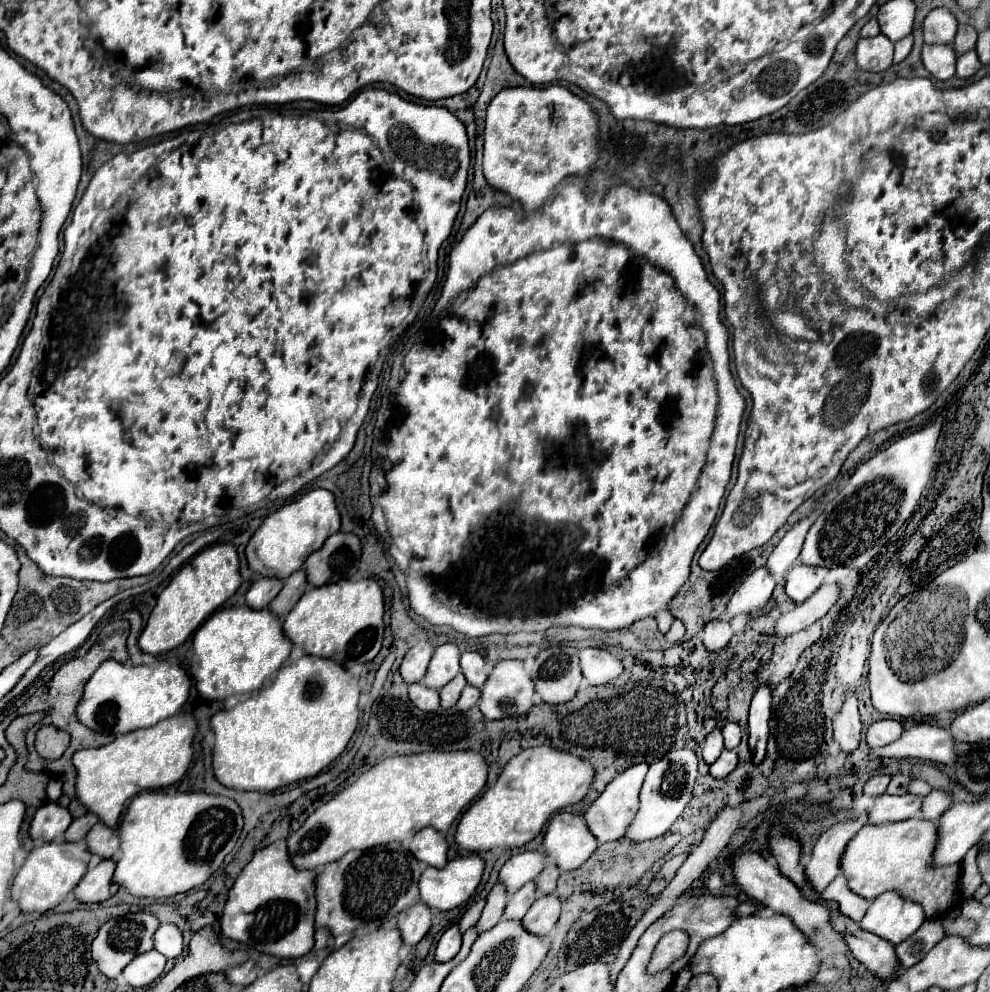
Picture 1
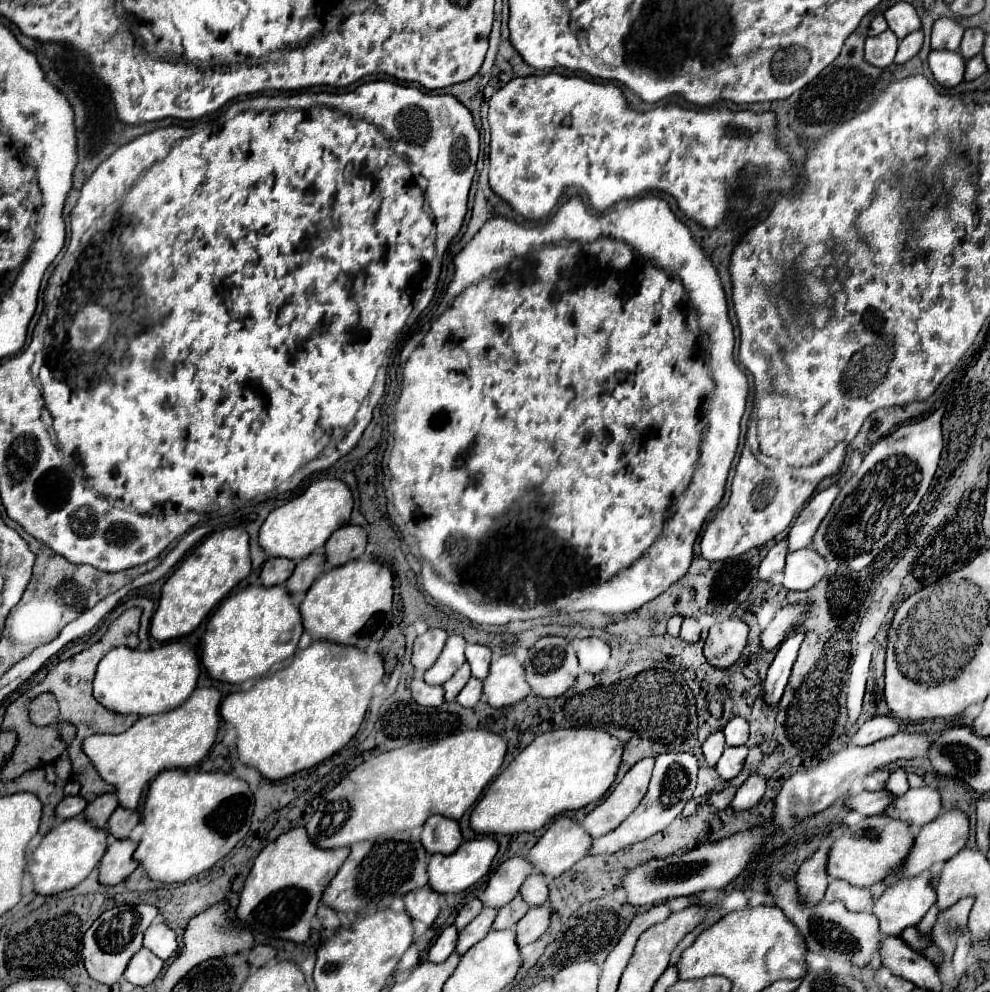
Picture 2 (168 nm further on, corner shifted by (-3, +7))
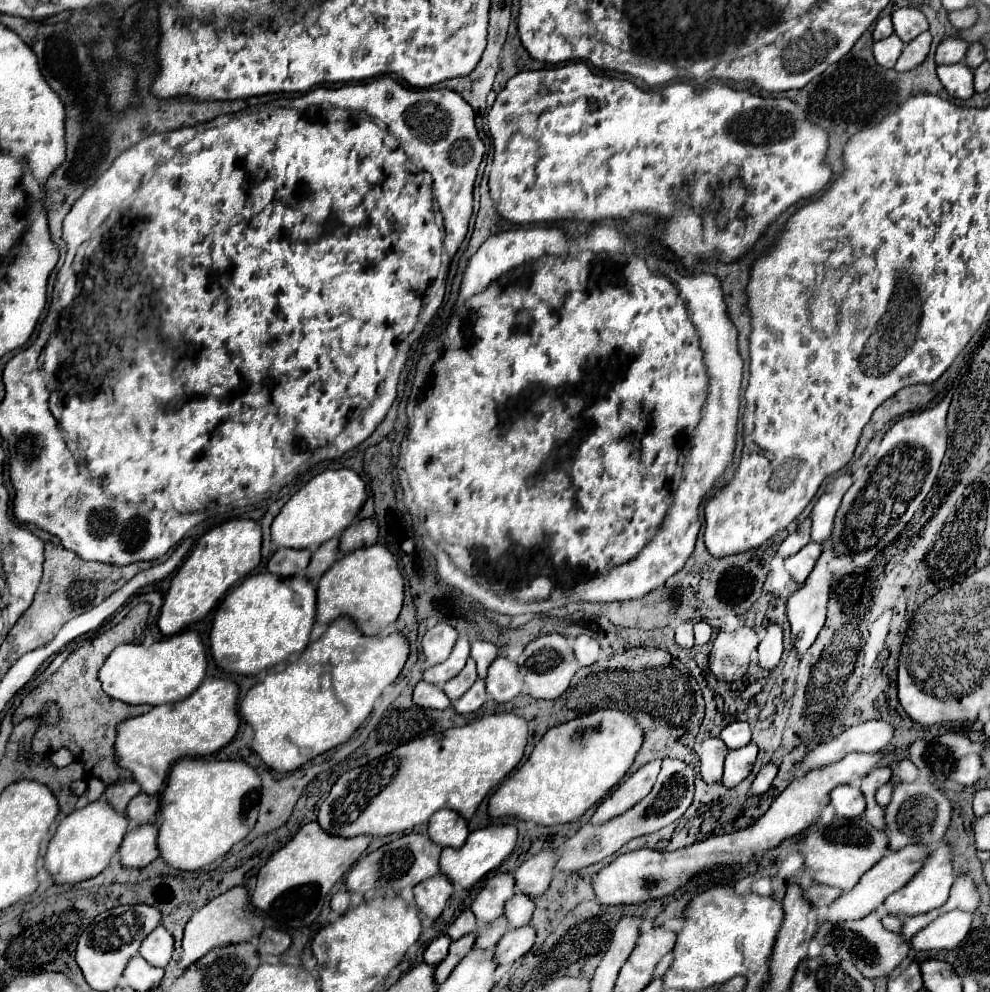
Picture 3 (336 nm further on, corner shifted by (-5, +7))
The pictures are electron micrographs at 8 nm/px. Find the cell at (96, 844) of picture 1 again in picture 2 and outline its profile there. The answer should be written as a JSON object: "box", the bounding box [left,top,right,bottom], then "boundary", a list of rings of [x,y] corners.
{"box":[108,808,140,840],"boundary":[[[118,808],[114,814],[112,814],[112,818],[108,820],[108,832],[114,836],[114,838],[118,838],[118,840],[122,840],[122,838],[128,838],[128,834],[130,834],[130,830],[136,826],[140,822],[140,812],[138,810],[128,810],[128,808]]]}

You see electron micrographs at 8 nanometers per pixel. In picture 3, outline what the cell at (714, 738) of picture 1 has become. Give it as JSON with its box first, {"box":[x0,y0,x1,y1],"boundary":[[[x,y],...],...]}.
{"box":[700,738,728,782],"boundary":[[[708,738],[700,744],[700,774],[704,782],[720,782],[724,758],[728,754],[726,744],[720,738]]]}

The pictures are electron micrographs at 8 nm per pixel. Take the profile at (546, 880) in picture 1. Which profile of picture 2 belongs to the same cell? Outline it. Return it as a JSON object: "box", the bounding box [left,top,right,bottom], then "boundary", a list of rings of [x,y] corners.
{"box":[518,872,548,908],"boundary":[[[532,872],[530,878],[524,880],[524,884],[520,886],[518,894],[522,896],[522,900],[534,908],[534,906],[540,906],[540,904],[546,904],[548,900],[548,886],[546,886],[546,878],[538,872]]]}

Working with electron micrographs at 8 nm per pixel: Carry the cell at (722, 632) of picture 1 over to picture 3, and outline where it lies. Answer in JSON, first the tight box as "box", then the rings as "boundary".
{"box":[710,626,758,680],"boundary":[[[740,626],[734,632],[720,630],[710,650],[710,670],[718,680],[740,680],[750,664],[752,650],[758,646],[758,636],[750,626]]]}

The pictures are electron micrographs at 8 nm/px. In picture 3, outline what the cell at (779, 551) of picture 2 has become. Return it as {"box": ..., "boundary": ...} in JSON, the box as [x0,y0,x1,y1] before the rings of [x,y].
{"box":[778,518,810,558],"boundary":[[[806,518],[802,524],[802,528],[798,528],[796,532],[792,532],[778,548],[778,556],[788,558],[792,554],[796,554],[802,546],[806,546],[810,542],[810,518]]]}

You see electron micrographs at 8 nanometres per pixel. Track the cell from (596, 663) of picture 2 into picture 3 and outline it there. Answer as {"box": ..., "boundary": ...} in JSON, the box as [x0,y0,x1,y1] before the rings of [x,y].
{"box":[574,634,602,666],"boundary":[[[584,634],[576,638],[576,646],[574,648],[576,648],[576,658],[578,658],[580,666],[592,666],[602,656],[600,644],[594,638],[584,636]]]}

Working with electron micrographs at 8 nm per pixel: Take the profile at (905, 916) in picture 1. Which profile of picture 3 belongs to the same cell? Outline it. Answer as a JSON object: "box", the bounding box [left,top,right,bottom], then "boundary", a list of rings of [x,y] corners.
{"box":[884,844,954,916],"boundary":[[[940,844],[938,850],[934,850],[934,854],[928,858],[926,866],[922,866],[922,870],[898,892],[890,894],[890,898],[886,898],[884,902],[884,910],[886,914],[892,914],[892,916],[918,916],[918,914],[926,914],[934,908],[940,908],[946,900],[948,900],[948,892],[950,892],[950,886],[954,882],[954,876],[952,876],[952,854],[950,854],[950,848],[946,844]]]}

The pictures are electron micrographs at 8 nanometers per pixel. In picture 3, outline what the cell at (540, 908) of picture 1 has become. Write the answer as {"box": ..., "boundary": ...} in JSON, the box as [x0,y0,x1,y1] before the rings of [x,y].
{"box":[496,924,536,964],"boundary":[[[530,924],[522,928],[510,928],[510,932],[506,932],[496,946],[498,964],[510,964],[528,954],[528,950],[534,946],[534,938],[536,928]]]}

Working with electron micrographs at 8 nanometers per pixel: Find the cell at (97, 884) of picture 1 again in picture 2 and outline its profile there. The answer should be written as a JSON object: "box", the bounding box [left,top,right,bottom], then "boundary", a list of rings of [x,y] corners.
{"box":[100,840,140,886],"boundary":[[[114,840],[104,858],[102,858],[102,866],[100,866],[100,882],[114,886],[120,884],[122,880],[126,880],[140,864],[134,862],[134,850],[136,850],[138,842],[132,840]]]}

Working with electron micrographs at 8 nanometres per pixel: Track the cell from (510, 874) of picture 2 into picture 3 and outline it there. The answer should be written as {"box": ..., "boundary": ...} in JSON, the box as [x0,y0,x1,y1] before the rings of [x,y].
{"box":[472,872,516,924],"boundary":[[[496,872],[490,876],[472,904],[472,912],[476,914],[478,924],[488,924],[502,916],[506,900],[514,896],[514,888],[516,882],[512,872]]]}

